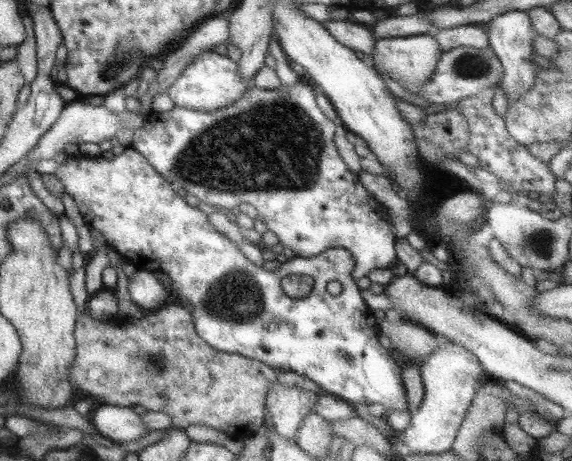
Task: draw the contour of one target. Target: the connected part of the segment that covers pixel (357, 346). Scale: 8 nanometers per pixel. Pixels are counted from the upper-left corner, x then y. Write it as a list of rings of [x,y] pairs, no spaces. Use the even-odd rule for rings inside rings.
[[[130,146],[111,160],[81,154],[69,157],[64,164],[58,165],[53,175],[76,203],[85,225],[100,231],[108,247],[136,270],[168,275],[171,282],[167,287],[173,299],[191,310],[194,331],[207,345],[218,351],[257,360],[274,370],[290,370],[317,384],[322,392],[349,403],[381,404],[385,414],[393,410],[406,411],[401,369],[394,363],[390,351],[378,343],[378,321],[373,316],[373,310],[360,297],[361,290],[351,278],[354,260],[348,250],[326,249],[309,258],[295,256],[282,262],[276,270],[262,270],[243,256],[236,243],[215,230],[205,212],[189,206],[176,195],[174,184],[168,183],[142,154]],[[287,275],[312,277],[314,282],[310,294],[306,298],[288,298],[280,287],[280,280]],[[330,281],[340,283],[342,291],[338,296],[330,296],[326,292],[326,284]]]

